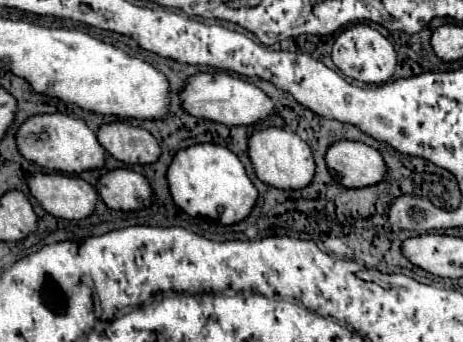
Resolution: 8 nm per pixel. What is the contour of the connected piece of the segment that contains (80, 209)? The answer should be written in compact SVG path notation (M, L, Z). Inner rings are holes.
M37 173L29 179L29 189L39 205L61 219L83 219L95 211L97 191L81 177Z

